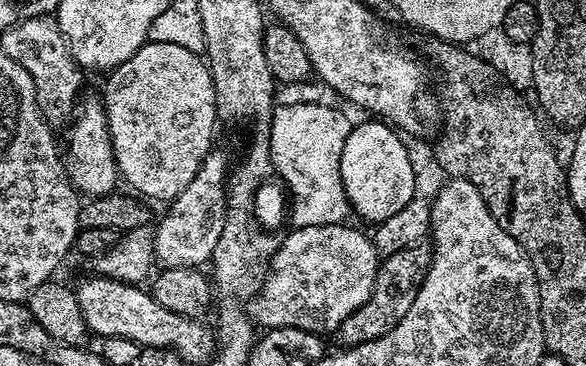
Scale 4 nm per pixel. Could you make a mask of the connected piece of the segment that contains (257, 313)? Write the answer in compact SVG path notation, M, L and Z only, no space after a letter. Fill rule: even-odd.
M349 223L325 224L324 226L304 226L294 228L281 237L272 261L272 271L262 282L262 288L248 305L249 315L255 325L263 329L299 328L305 332L319 334L337 333L340 322L348 318L372 294L374 279L378 273L380 257L373 239L358 228L349 228Z

